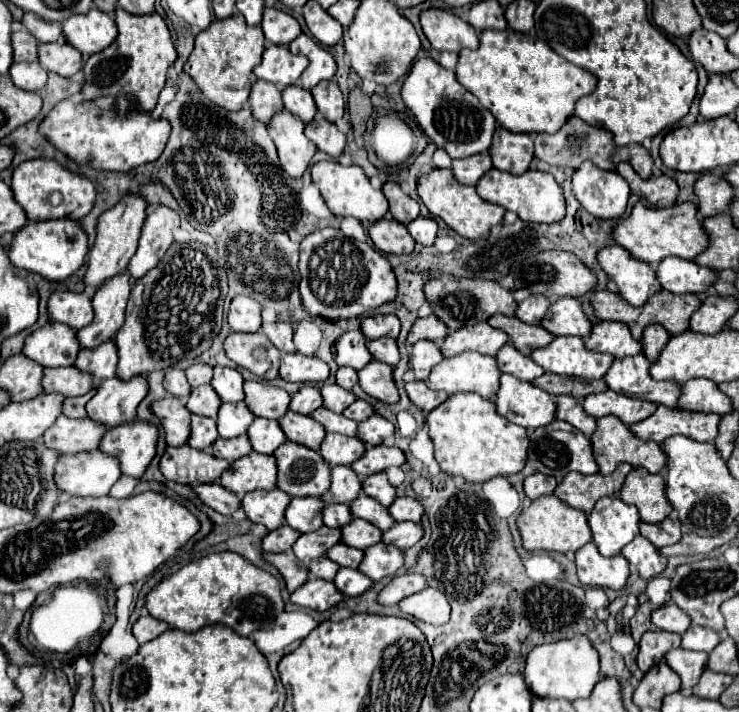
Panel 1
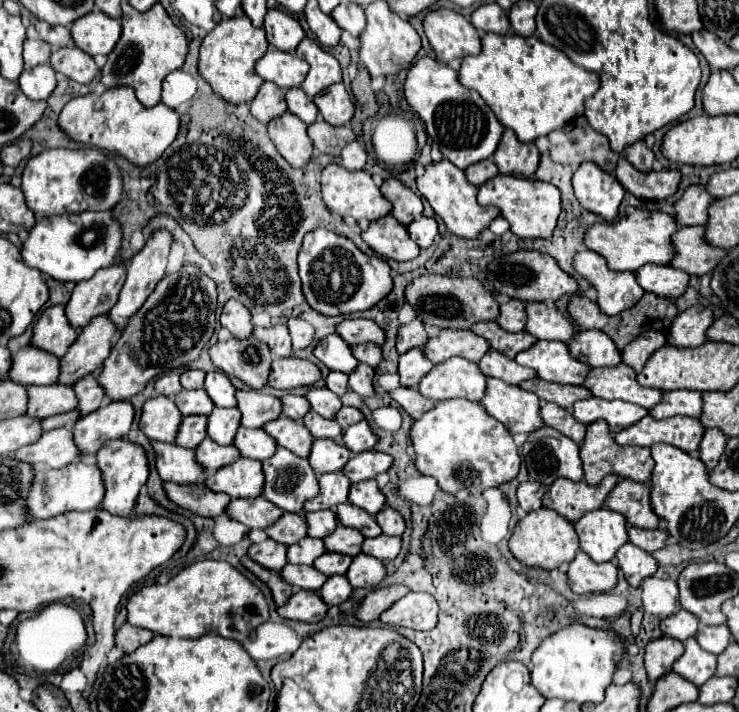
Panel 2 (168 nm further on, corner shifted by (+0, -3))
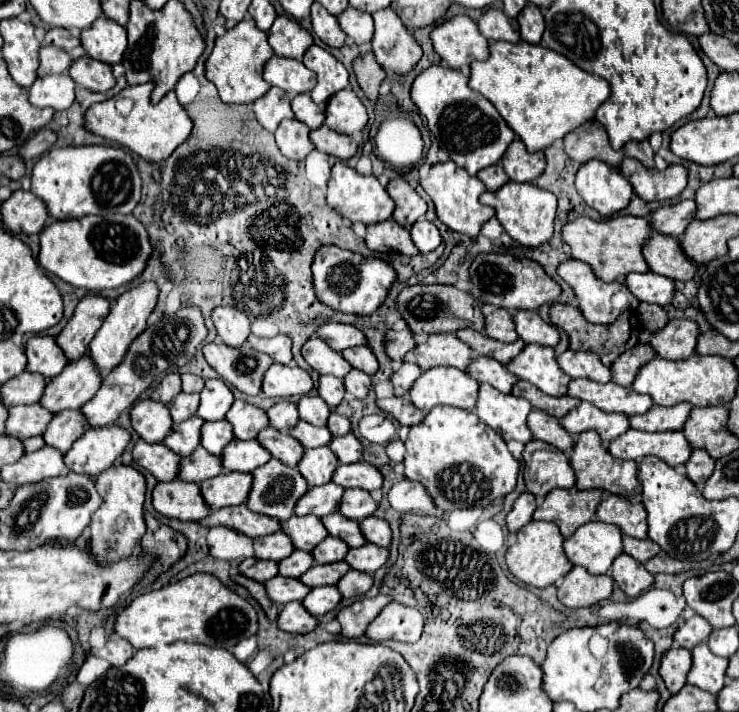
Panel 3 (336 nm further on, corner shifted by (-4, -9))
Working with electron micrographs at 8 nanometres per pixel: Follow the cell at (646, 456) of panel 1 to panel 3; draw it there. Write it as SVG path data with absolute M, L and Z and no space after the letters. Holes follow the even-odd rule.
M587 430L581 432L575 446L573 446L573 454L571 454L571 466L577 474L577 488L579 490L591 490L591 488L599 488L611 494L621 494L627 498L639 496L641 494L641 482L637 482L637 462L633 460L617 460L609 454L609 450L603 446L601 436L595 430Z

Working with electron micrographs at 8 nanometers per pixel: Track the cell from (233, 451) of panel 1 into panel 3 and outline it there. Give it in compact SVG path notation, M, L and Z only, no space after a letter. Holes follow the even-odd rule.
M199 446L191 456L181 460L179 478L199 484L207 478L213 478L213 476L221 474L221 472L223 472L221 456L213 456L207 450L203 450L203 446Z

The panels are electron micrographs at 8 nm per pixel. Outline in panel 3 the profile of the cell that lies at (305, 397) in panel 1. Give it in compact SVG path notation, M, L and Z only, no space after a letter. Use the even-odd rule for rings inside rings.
M281 400L277 402L275 406L271 406L267 410L269 414L269 420L271 420L271 426L281 430L281 432L289 432L293 430L293 426L299 422L299 414L297 414L297 406L293 402L287 402L287 400Z

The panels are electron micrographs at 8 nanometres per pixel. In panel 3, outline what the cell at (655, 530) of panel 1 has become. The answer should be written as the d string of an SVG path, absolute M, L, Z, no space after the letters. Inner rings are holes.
M623 536L623 548L627 554L631 554L641 564L647 562L649 558L653 558L661 550L655 542L649 542L649 538L637 540L637 538L629 538L629 536Z

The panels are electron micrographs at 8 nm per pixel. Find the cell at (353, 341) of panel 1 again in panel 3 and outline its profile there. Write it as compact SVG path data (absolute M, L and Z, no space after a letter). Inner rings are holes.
M309 338L301 350L303 358L307 360L307 364L317 370L319 374L333 374L337 378L343 378L345 374L349 374L353 368L349 366L349 362L345 362L345 358L341 358L341 352L333 352L333 348L325 346L325 342L321 342L321 338Z

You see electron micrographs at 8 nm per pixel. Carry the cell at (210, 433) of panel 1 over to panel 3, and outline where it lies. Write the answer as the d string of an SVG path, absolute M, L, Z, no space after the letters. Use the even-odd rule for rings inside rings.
M189 418L181 424L175 424L171 434L163 440L165 446L169 446L179 456L189 456L199 444L201 444L201 426L205 424L203 418Z

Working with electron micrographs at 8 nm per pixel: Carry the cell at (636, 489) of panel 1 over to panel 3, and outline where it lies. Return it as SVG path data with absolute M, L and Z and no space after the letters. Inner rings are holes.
M605 494L597 508L597 516L601 522L617 524L627 536L647 538L645 508L641 502L631 502L629 498L621 498L617 494Z

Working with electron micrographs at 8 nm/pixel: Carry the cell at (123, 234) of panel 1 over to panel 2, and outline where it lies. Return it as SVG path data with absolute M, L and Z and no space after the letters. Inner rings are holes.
M117 260L113 268L103 268L93 278L75 286L65 306L65 316L75 330L83 330L95 316L107 314L117 302L121 284L125 282L125 264Z

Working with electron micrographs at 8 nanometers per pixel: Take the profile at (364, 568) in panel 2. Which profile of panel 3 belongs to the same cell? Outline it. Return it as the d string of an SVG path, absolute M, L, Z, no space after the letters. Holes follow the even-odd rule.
M349 570L349 574L345 574L345 578L341 578L341 582L337 584L343 598L363 596L369 592L371 586L373 586L373 576L359 570Z

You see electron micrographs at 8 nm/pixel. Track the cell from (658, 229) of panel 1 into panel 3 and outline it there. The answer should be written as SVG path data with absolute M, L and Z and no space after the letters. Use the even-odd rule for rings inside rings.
M581 216L563 228L563 242L571 246L573 258L591 264L593 272L601 280L613 282L623 280L631 272L649 270L649 264L643 258L643 242L651 238L651 232L653 232L651 222L637 216L617 216L605 222L595 222L587 216Z

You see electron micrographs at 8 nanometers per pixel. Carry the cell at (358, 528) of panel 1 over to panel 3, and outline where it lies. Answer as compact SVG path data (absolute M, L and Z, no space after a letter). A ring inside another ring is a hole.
M327 536L321 544L317 544L313 548L313 558L317 564L329 564L329 562L339 562L345 560L345 554L349 552L349 546L345 546L345 542L341 542L339 538Z

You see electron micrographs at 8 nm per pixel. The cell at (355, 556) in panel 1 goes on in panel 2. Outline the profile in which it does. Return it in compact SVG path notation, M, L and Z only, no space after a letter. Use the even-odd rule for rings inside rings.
M325 552L323 556L319 556L313 562L313 568L317 568L325 576L333 576L333 574L345 574L349 564L351 564L351 556L337 554L337 552L335 554L333 552Z

